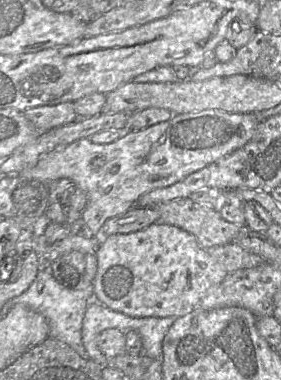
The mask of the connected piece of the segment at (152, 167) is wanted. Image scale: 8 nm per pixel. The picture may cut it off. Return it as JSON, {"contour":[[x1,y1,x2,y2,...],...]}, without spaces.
{"contour":[[207,109,176,114,165,122,139,131,126,129,116,141,109,144,96,144,88,138,81,138,44,155,34,167,17,176,39,180,47,185,62,178,72,180,87,195,87,204,81,216,85,223,84,237,100,237,101,228,108,219,127,212,137,204,142,195,173,185,243,147,253,137,258,124,259,120,254,113,228,113,219,109]]}

